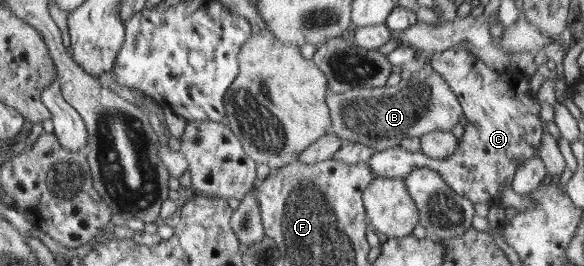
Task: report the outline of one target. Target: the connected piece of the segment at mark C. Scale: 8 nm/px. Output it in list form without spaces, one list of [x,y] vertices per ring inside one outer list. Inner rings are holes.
[[[461,42],[453,44],[446,51],[434,53],[430,57],[429,67],[446,82],[450,92],[458,100],[464,115],[466,124],[463,128],[463,135],[456,142],[456,150],[448,158],[440,159],[428,158],[421,151],[408,152],[400,146],[375,151],[367,160],[374,173],[374,178],[403,178],[414,167],[424,164],[431,171],[436,171],[455,194],[466,198],[470,203],[480,202],[488,209],[492,204],[502,204],[499,193],[500,184],[502,182],[510,182],[509,184],[511,184],[518,163],[530,157],[538,157],[537,148],[540,146],[542,134],[544,134],[545,126],[542,125],[538,117],[540,102],[538,102],[537,96],[532,95],[528,78],[514,73],[508,68],[504,72],[495,72],[463,48]]]

